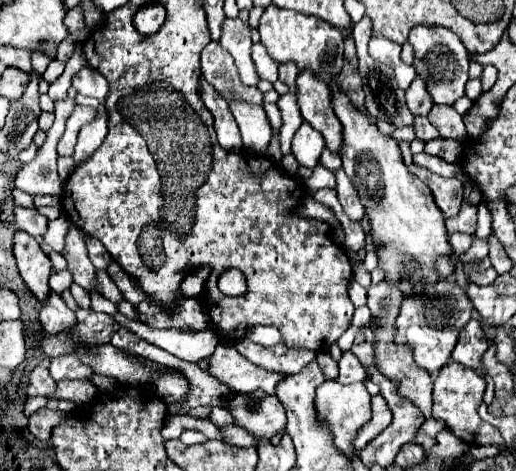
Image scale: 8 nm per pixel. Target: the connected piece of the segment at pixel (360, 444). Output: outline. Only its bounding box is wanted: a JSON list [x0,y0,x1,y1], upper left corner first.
[352,395,392,455]

